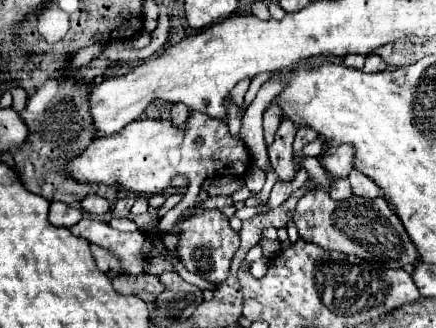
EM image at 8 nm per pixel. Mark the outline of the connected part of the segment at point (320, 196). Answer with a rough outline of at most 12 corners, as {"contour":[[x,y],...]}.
{"contour":[[317,184],[299,236],[385,268],[417,262],[383,196],[335,202]]}

